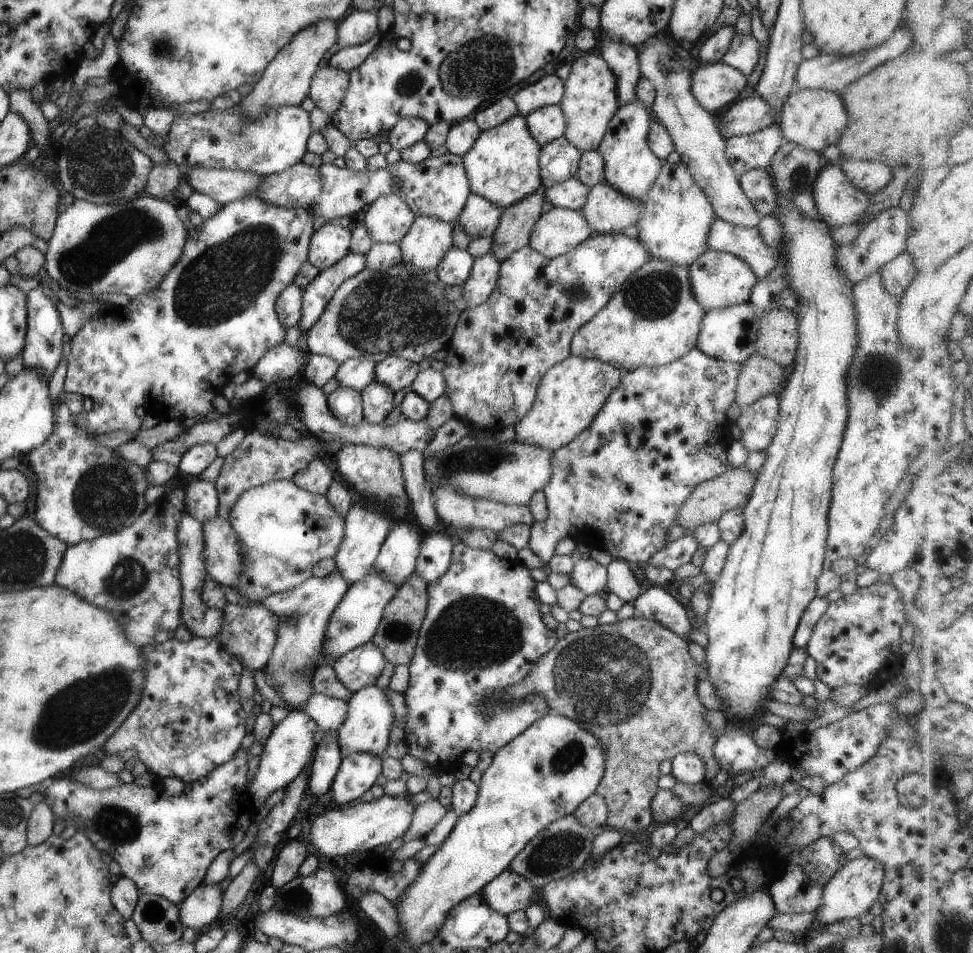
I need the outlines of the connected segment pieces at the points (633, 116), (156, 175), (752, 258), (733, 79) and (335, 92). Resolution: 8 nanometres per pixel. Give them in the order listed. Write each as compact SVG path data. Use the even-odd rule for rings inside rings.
M639 100L619 107L608 123L608 130L597 148L605 164L605 182L633 201L646 199L664 164L651 151L647 141L649 126L654 119L652 111Z
M169 160L167 164L153 164L147 178L144 194L162 200L170 200L178 190L178 182L181 177L178 165L174 161Z
M718 217L710 225L706 244L707 249L740 257L759 279L781 261L780 250L768 248L756 227L739 227Z
M721 60L693 70L691 81L692 94L709 113L732 104L748 84L745 74Z
M327 65L314 73L309 88L310 98L316 108L332 116L340 108L349 84L349 72Z

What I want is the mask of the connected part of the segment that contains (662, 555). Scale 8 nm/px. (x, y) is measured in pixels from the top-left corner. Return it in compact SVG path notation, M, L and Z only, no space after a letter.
M688 532L676 540L669 541L664 548L654 553L647 563L675 571L680 565L691 562L692 555L698 546L698 541L692 536L692 533Z

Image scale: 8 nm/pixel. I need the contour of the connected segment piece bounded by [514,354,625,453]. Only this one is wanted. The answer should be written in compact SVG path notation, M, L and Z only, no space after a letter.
M572 354L551 366L540 379L534 402L526 416L514 426L515 440L551 453L572 442L588 428L612 390L620 384L624 373L625 369L603 363L600 359L587 359Z

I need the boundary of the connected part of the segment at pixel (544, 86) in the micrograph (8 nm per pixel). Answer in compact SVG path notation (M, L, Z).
M557 73L544 76L538 82L520 89L512 98L518 107L520 115L529 115L542 107L559 105L565 91L565 82Z

